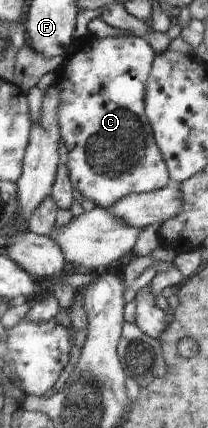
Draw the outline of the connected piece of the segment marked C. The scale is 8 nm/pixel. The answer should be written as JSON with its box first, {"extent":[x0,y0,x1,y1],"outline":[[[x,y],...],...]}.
{"extent":[58,35,169,207],"outline":[[[88,35],[78,41],[78,49],[58,69],[61,89],[58,110],[61,143],[67,147],[67,166],[73,189],[103,207],[128,194],[151,192],[166,187],[169,173],[156,145],[152,126],[145,116],[144,96],[155,53],[148,42],[134,35],[99,38]]]}

